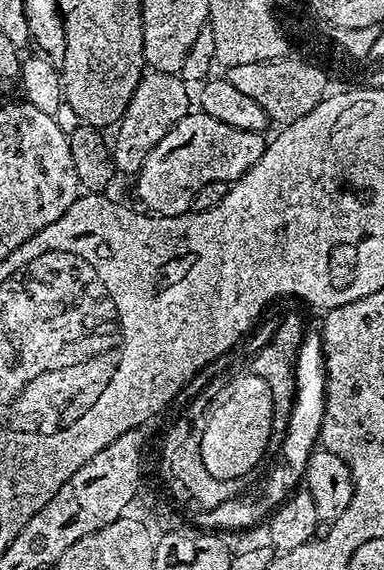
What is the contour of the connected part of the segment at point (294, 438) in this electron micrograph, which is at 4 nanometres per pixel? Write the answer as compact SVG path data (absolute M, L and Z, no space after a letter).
M308 328L301 348L297 354L297 396L291 409L291 417L287 425L287 441L279 449L281 455L273 472L265 479L265 484L258 489L257 495L242 490L240 493L228 497L218 498L215 509L196 512L191 519L192 526L214 533L225 531L249 531L266 522L269 516L302 486L307 461L311 453L318 446L321 437L321 426L325 416L325 348L322 345L320 330Z

